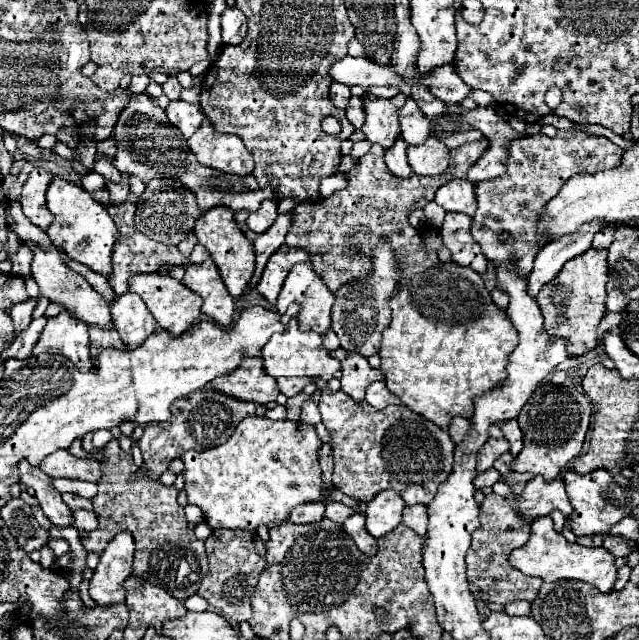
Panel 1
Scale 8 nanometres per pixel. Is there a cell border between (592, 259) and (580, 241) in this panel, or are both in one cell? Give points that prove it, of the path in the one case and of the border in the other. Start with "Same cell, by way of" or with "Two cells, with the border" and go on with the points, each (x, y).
Two cells, with the border (536, 297), (541, 288), (545, 284), (551, 283), (569, 260), (575, 259), (575, 256), (583, 255), (583, 252), (592, 247)

